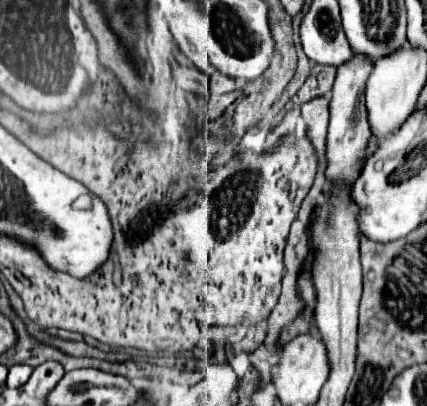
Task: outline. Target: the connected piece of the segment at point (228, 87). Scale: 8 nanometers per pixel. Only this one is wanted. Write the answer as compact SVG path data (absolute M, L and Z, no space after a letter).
M217 71L215 75L211 75L211 91L213 91L213 93L223 95L223 93L231 93L231 91L235 91L235 89L239 89L239 85L237 85L235 79L225 77L225 75L219 73L219 71Z

